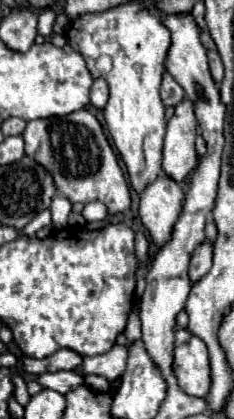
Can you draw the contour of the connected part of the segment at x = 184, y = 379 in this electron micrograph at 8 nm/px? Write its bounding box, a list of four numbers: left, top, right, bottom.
[174,336,210,398]

